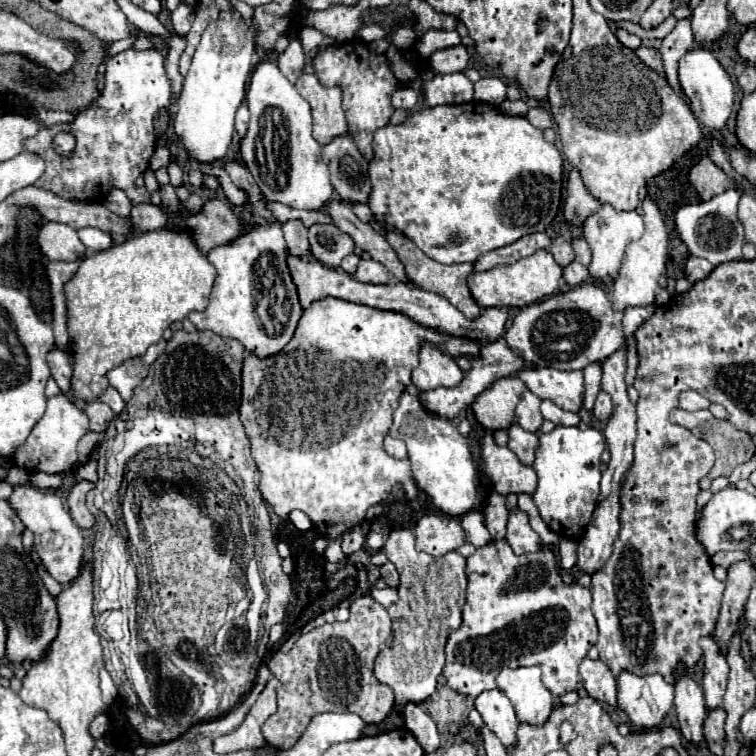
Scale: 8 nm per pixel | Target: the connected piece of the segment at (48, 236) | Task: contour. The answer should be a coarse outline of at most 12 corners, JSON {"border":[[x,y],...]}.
{"border":[[60,222],[40,228],[38,244],[50,260],[86,254],[78,232]]}

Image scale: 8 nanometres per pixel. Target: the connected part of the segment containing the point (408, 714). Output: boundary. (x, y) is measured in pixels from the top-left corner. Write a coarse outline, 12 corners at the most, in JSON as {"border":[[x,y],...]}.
{"border":[[406,704],[406,728],[424,752],[438,750],[436,724],[418,704]]}

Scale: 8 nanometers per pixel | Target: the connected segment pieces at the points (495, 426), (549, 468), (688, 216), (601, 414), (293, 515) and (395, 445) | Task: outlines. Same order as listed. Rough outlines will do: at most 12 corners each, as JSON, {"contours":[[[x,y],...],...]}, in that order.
{"contours":[[[498,378],[472,404],[488,430],[506,430],[526,384]],[[598,430],[540,436],[532,498],[558,536],[580,538],[600,494]],[[734,188],[676,212],[692,256],[742,260]],[[606,392],[594,402],[594,418],[608,420],[614,404]],[[292,510],[290,520],[298,530],[308,530],[312,520],[302,510]],[[384,438],[384,450],[392,458],[406,458],[406,444]]]}

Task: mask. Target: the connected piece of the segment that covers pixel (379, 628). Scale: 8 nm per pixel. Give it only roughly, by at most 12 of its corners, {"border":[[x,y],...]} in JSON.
{"border":[[370,596],[302,634],[282,682],[266,742],[292,748],[322,712],[380,724],[392,688],[372,668],[392,626]]}

